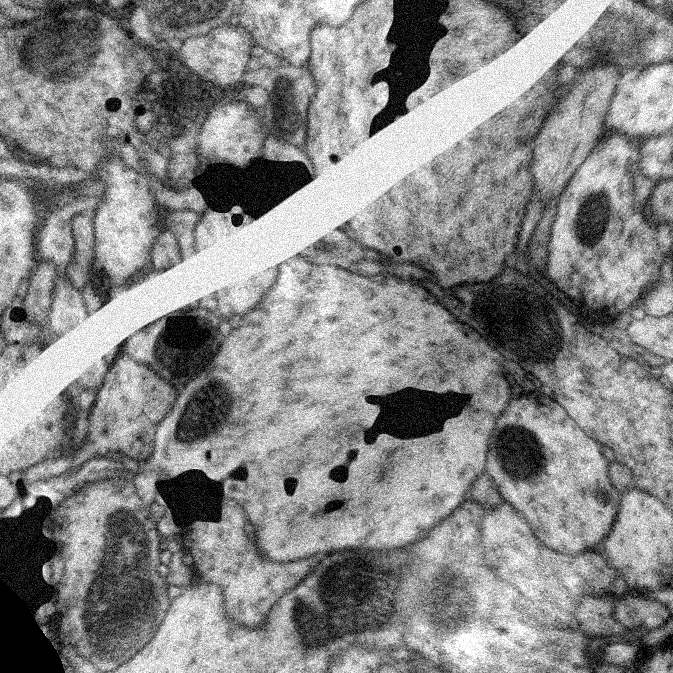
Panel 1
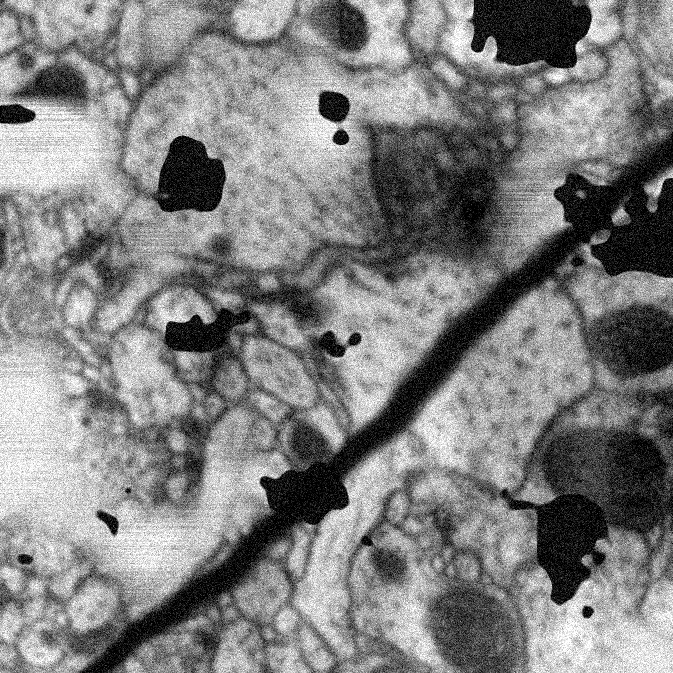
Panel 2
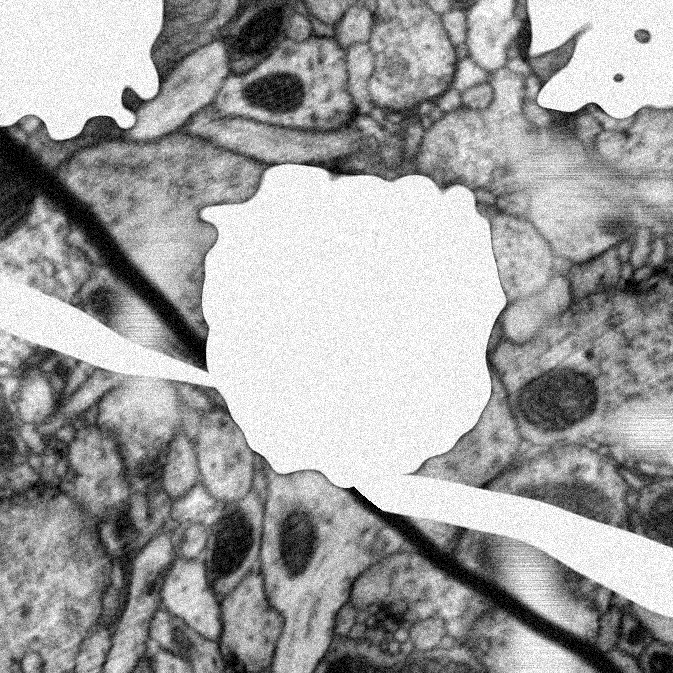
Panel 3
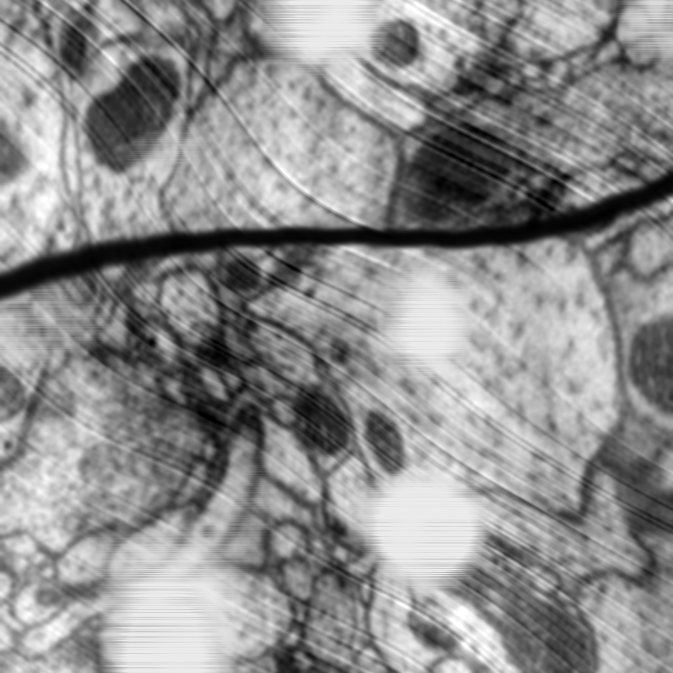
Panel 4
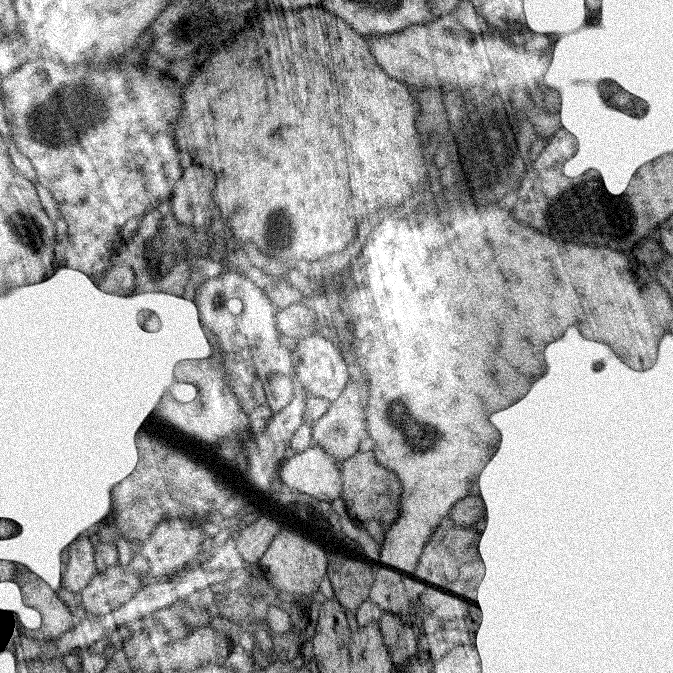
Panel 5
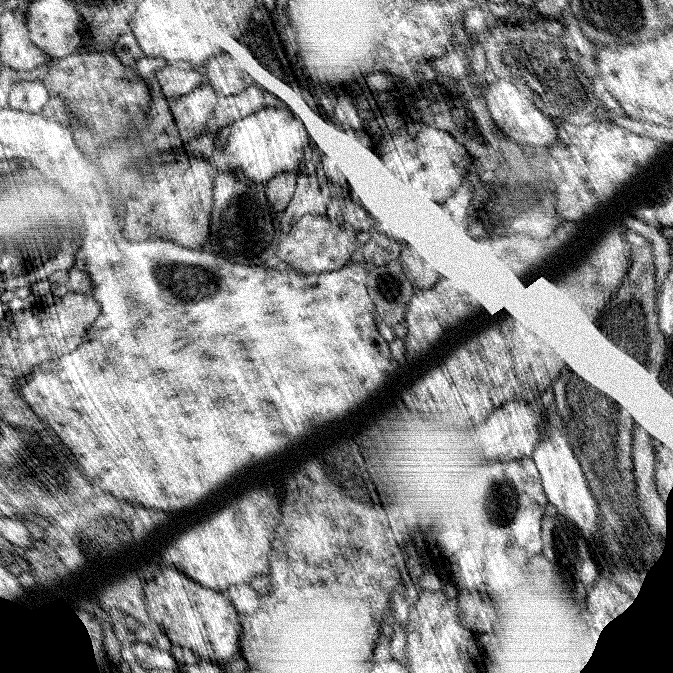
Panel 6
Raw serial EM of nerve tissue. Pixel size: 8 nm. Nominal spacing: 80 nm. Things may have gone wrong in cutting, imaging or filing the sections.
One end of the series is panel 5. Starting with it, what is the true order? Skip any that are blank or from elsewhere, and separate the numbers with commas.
5, 2, 3, 4, 6, 1

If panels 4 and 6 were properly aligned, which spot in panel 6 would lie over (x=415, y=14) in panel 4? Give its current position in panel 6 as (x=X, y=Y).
(x=513, y=537)

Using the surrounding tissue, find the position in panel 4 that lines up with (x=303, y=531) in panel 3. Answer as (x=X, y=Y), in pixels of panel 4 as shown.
(x=387, y=434)

